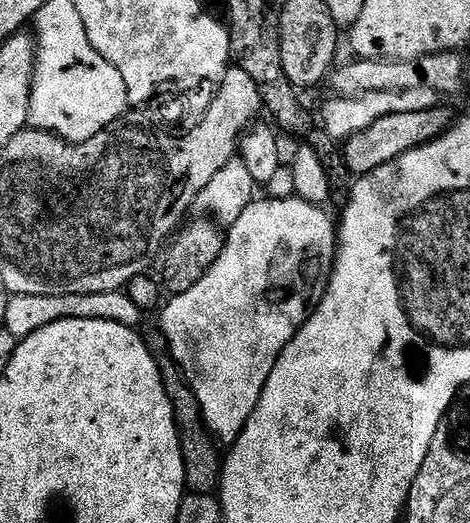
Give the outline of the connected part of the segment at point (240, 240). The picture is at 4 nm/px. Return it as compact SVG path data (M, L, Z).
M297 198L265 199L255 199L254 203L248 205L244 210L244 214L240 214L240 218L236 218L233 224L229 225L228 231L225 233L226 244L222 248L220 258L216 258L212 270L208 270L204 274L204 278L200 278L200 282L196 282L196 286L192 286L192 290L171 295L161 309L161 312L163 311L162 332L166 335L167 346L170 347L169 359L181 368L188 387L194 391L198 409L202 412L202 423L205 424L207 432L212 434L213 439L222 446L229 446L238 441L238 435L244 430L252 410L256 410L256 402L260 402L260 394L264 390L280 354L286 349L288 342L292 342L294 335L303 328L310 313L317 309L318 303L324 298L326 288L330 284L330 276L334 273L334 262L338 254L336 220L335 217L333 220L325 212L327 210L325 207L309 204L307 200Z

